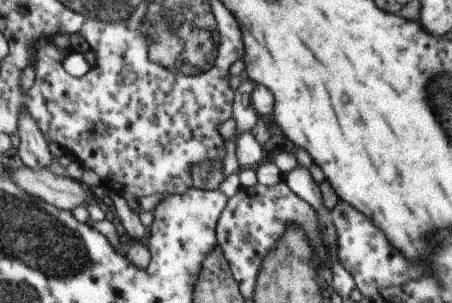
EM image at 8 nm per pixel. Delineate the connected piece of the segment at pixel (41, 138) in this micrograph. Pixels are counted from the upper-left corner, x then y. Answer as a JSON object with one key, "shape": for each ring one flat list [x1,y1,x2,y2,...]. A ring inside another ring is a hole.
{"shape":[[25,109,20,119,18,128,20,146,18,156,24,165,39,171,47,169,54,162,53,153,49,149,49,143,39,127,39,123,31,117,31,113]]}

